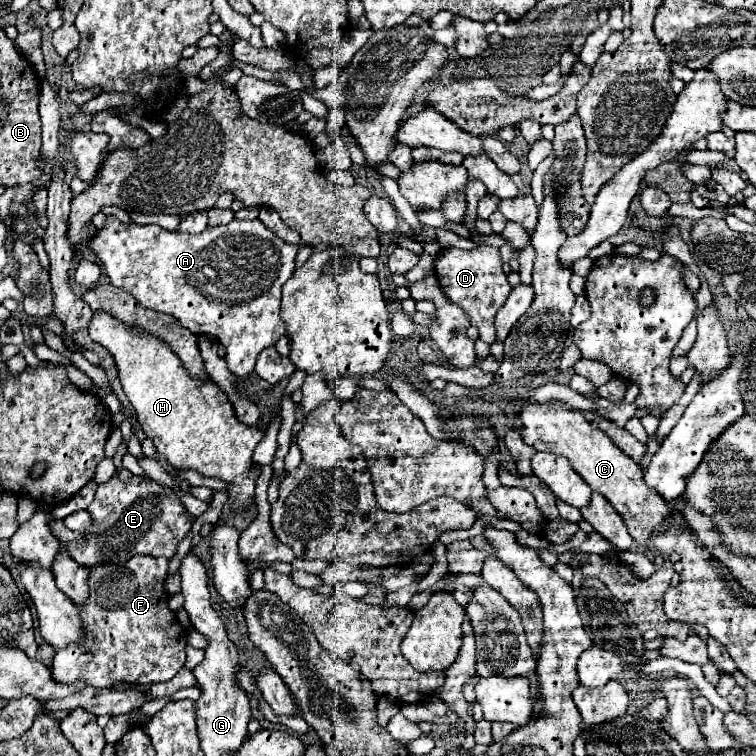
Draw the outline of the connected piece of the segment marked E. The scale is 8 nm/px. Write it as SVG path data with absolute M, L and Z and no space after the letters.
M115 472L113 478L105 484L99 484L95 500L89 504L89 514L93 516L93 526L86 534L75 534L63 523L63 520L49 520L49 528L57 536L69 554L83 566L125 562L133 554L165 556L173 558L177 544L191 530L195 518L189 514L179 498L179 494L163 484L157 484L145 476L131 476L127 482Z

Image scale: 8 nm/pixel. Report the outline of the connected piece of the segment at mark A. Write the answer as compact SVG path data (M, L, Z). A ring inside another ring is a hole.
M109 218L107 226L89 232L91 250L101 258L113 286L133 294L145 308L175 316L193 334L213 334L227 348L227 366L235 376L249 376L255 368L257 354L273 346L283 334L281 320L281 286L291 278L297 244L285 244L255 220L231 220L225 226L207 226L199 234L169 232L161 226L125 226Z

